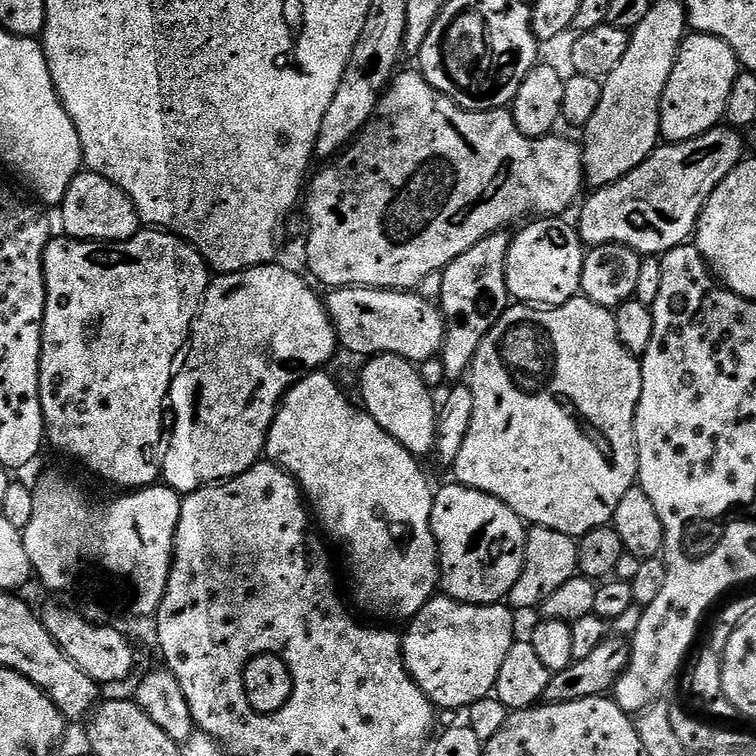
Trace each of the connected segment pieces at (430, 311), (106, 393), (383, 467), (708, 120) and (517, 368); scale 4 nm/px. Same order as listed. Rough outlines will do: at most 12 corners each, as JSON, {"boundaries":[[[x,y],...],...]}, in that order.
{"boundaries":[[[334,288],[341,349],[433,359],[444,313],[412,290]],[[163,230],[49,239],[46,440],[116,490],[162,476],[210,283]],[[327,371],[263,455],[344,551],[352,600],[437,595],[433,485]],[[685,35],[660,103],[681,144],[724,120],[742,71],[734,50]],[[578,294],[513,303],[470,369],[455,483],[611,525],[640,360]]]}

